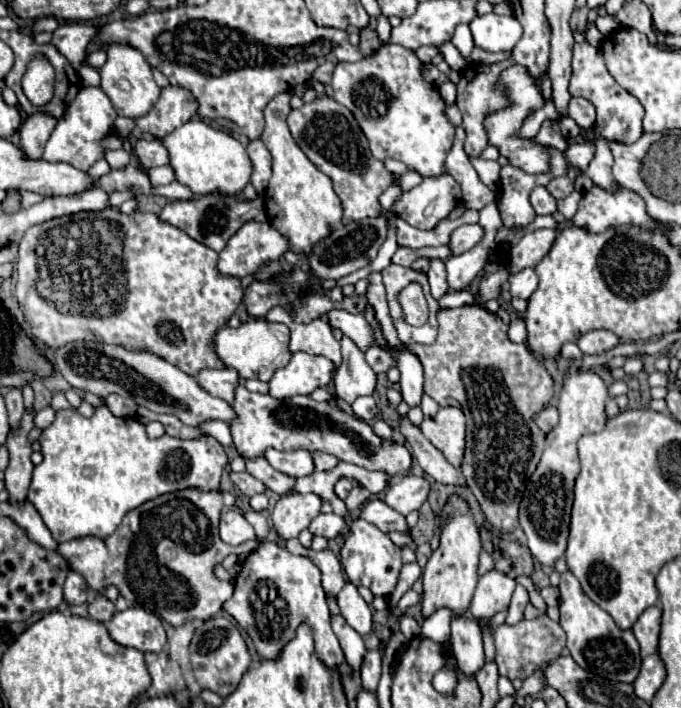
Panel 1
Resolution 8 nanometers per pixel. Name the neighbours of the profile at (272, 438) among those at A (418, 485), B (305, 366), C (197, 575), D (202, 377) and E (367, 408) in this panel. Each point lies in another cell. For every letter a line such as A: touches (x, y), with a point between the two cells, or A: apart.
A: touches (398, 476)
B: touches (287, 397)
C: apart
D: touches (234, 391)
E: touches (363, 419)

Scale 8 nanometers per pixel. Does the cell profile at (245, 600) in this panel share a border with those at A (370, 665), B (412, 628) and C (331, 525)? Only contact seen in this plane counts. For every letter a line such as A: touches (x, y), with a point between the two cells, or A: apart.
A: apart
B: apart
C: apart

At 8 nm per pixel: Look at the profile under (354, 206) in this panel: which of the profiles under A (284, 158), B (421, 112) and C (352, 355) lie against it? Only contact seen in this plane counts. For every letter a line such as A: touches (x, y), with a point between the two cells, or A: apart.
A: touches (315, 165)
B: touches (359, 127)
C: apart

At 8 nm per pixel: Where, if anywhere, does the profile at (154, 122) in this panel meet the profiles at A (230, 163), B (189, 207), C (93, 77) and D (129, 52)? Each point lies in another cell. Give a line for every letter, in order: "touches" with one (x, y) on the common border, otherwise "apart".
A: touches (178, 127)
B: apart
C: apart
D: touches (150, 107)

